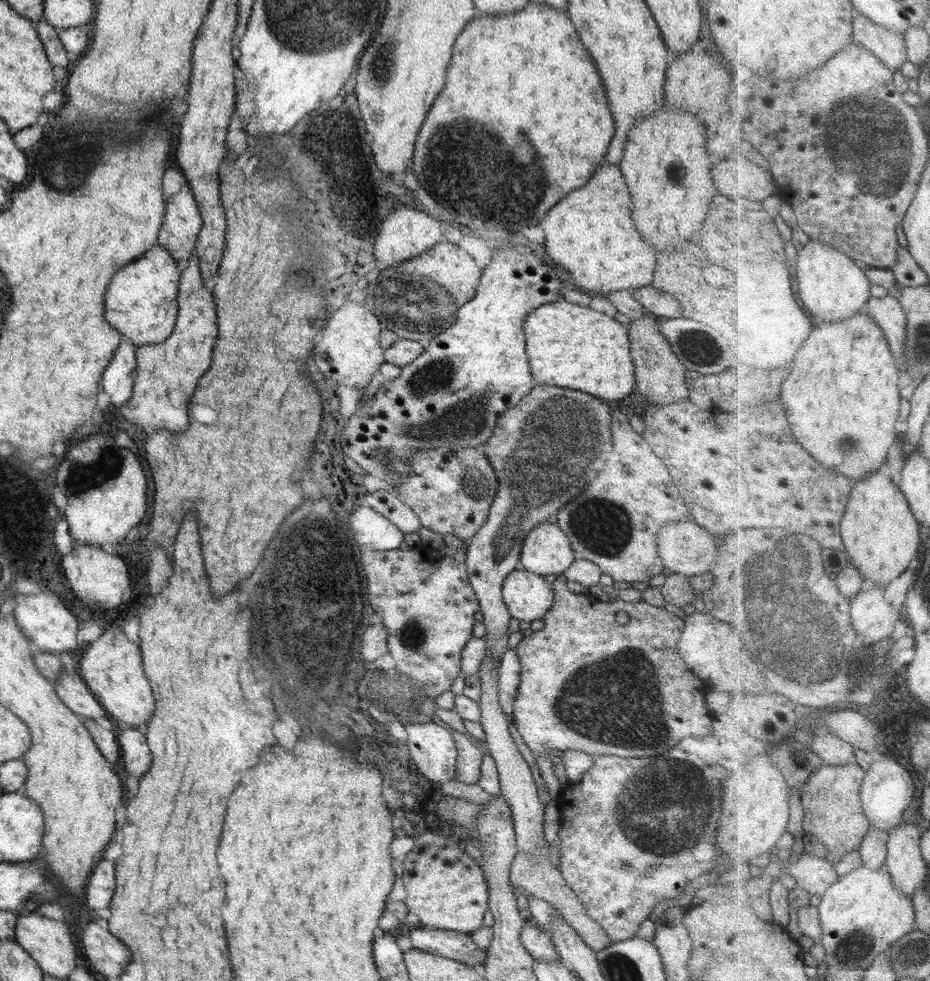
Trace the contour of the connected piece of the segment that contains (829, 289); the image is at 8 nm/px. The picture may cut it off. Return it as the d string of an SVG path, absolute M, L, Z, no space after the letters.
M811 239L799 251L798 280L800 294L806 308L818 318L818 323L850 319L866 311L872 298L872 279L866 273L866 266L856 261L852 255L828 245L824 241Z

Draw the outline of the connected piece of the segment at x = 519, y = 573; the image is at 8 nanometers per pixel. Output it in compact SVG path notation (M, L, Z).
M512 570L502 584L502 598L512 618L540 620L554 604L552 583L527 570Z

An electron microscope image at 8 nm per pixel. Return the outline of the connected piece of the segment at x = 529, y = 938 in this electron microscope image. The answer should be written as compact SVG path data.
M526 922L520 932L520 942L535 960L556 962L560 960L552 936L532 922Z

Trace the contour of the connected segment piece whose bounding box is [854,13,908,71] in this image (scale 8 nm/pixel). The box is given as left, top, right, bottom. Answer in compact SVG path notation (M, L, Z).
M861 13L856 19L854 42L862 43L880 56L891 69L898 71L908 62L908 41L904 33L896 33Z

